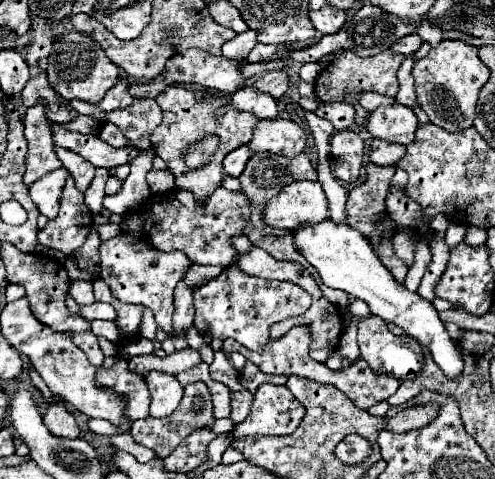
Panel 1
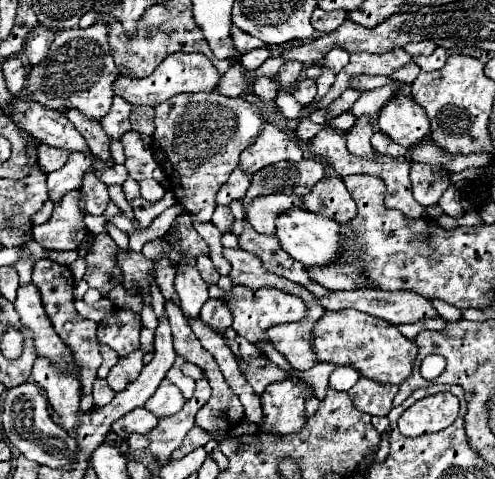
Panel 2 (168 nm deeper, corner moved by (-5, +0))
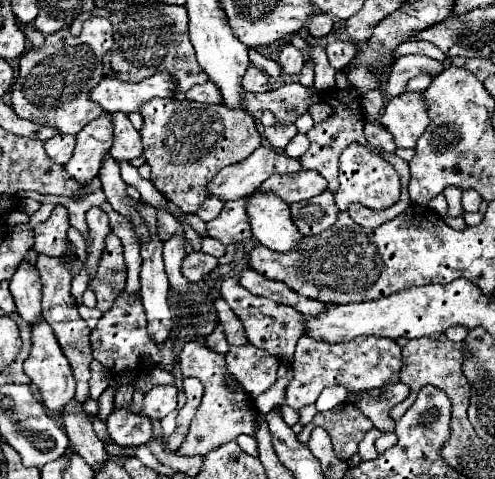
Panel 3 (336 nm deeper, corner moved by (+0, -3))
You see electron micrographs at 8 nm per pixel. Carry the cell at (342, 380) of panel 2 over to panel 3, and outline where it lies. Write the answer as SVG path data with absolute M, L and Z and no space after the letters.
M331 386L331 388L325 388L321 394L319 394L319 398L317 398L317 402L315 402L315 406L317 406L317 412L325 412L325 410L331 410L331 408L335 408L337 404L343 404L345 400L347 400L347 390L343 388L343 386Z

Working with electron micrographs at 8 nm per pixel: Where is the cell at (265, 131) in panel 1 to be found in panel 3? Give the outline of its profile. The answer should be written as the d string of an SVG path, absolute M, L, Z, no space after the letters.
M259 146L249 158L245 158L245 160L241 160L241 162L237 162L237 164L231 164L231 166L227 166L227 168L223 168L223 170L207 184L207 192L209 192L209 196L215 196L215 198L219 198L219 200L223 200L223 202L227 202L227 200L239 200L239 198L245 198L245 196L253 194L253 192L255 192L267 178L271 178L273 174L295 174L295 172L299 172L299 170L303 170L301 164L299 164L299 160L289 158L289 156L285 156L283 152L277 152L277 150L273 150L273 148Z

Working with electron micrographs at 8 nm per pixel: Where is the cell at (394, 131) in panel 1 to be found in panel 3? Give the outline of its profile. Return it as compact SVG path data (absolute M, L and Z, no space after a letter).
M405 92L391 98L381 116L381 124L393 134L395 144L401 148L413 148L429 122L423 92Z

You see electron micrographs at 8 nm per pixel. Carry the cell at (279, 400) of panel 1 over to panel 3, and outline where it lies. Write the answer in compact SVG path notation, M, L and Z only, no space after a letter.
M301 336L297 342L295 356L291 360L291 368L295 376L285 392L287 406L291 406L293 410L301 410L303 406L313 404L327 386L341 384L347 388L347 392L361 392L399 382L401 348L395 344L395 340L377 336L361 336L345 344L321 344L317 340Z

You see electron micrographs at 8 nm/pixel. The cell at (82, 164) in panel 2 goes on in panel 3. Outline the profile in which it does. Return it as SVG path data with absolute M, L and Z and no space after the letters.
M101 114L77 134L75 154L65 164L65 170L75 180L81 180L81 184L89 182L99 174L99 168L111 144L113 144L113 118L109 114Z

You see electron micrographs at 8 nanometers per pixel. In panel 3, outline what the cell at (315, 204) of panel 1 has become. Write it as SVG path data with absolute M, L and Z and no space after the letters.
M245 198L225 202L221 214L205 224L207 236L219 240L221 244L237 244L251 238L249 218L245 212Z

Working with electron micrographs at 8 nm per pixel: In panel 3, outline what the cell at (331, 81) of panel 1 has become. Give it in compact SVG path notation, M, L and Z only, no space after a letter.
M295 124L287 126L287 128L277 128L277 126L269 126L265 128L263 136L267 138L267 142L275 148L275 150L283 150L287 146L287 142L297 134L297 128Z

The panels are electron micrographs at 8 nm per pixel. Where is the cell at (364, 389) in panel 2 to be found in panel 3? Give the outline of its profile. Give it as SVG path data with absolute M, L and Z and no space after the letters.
M397 382L397 384L387 384L383 388L375 388L369 392L359 392L361 400L357 402L357 408L375 424L377 430L381 432L393 432L395 422L389 418L389 412L395 404L403 402L409 396L409 386Z

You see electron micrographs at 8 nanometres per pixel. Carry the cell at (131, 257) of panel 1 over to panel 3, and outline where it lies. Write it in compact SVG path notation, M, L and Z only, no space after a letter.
M187 342L185 348L179 354L179 366L183 376L195 376L203 382L205 394L203 400L195 412L195 418L191 420L189 434L185 442L179 446L181 456L205 456L209 448L219 448L221 444L237 438L239 434L249 434L255 436L257 432L257 408L253 410L253 402L249 394L245 394L243 388L231 388L227 386L227 364L225 356L209 350L203 344L191 344Z

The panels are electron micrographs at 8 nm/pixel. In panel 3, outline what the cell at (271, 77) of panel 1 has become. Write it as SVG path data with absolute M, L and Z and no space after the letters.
M287 44L287 46L281 50L279 64L281 64L281 68L283 68L285 74L299 74L301 68L303 68L303 64L305 64L305 56L303 56L303 52L301 52L299 48Z

